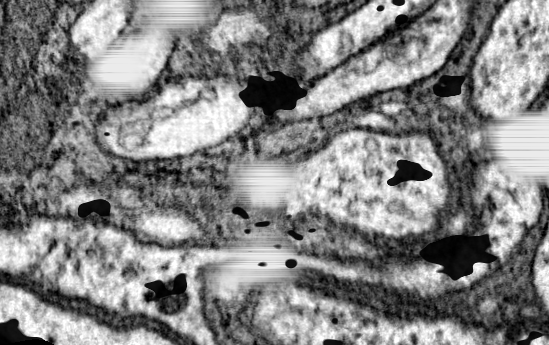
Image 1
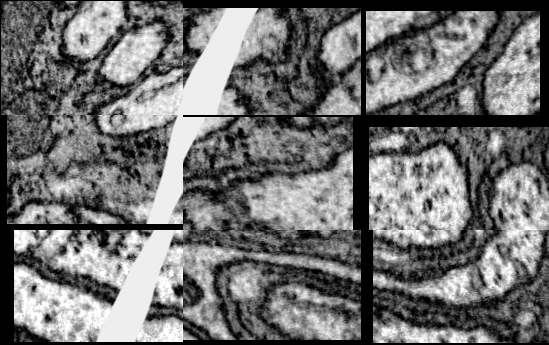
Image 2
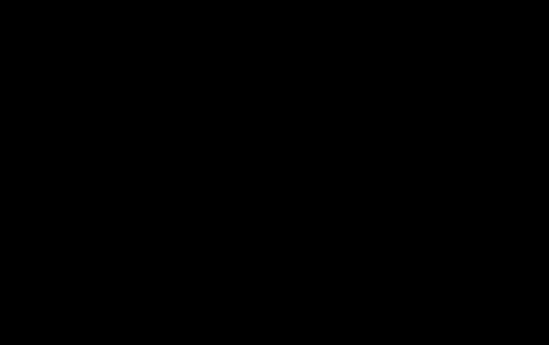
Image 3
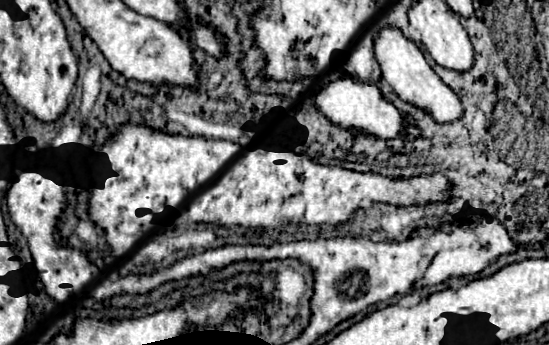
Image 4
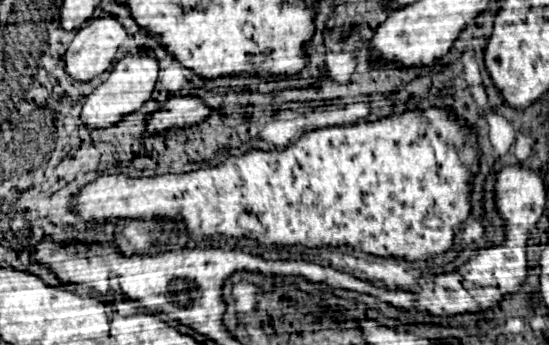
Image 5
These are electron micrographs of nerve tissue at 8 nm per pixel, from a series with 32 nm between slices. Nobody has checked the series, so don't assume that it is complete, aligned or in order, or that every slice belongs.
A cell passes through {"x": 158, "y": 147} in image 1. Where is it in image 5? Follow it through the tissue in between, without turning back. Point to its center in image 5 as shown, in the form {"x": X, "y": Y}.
{"x": 177, "y": 111}

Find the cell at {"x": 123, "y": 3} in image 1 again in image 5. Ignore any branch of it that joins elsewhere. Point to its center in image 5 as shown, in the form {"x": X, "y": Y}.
{"x": 95, "y": 47}

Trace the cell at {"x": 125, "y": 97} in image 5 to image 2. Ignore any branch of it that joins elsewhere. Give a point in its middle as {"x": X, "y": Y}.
{"x": 131, "y": 57}

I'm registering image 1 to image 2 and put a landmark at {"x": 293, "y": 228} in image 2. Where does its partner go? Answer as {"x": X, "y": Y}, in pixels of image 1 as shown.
{"x": 280, "y": 216}

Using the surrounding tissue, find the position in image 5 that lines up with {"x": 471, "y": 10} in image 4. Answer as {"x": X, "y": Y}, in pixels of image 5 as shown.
{"x": 66, "y": 20}

